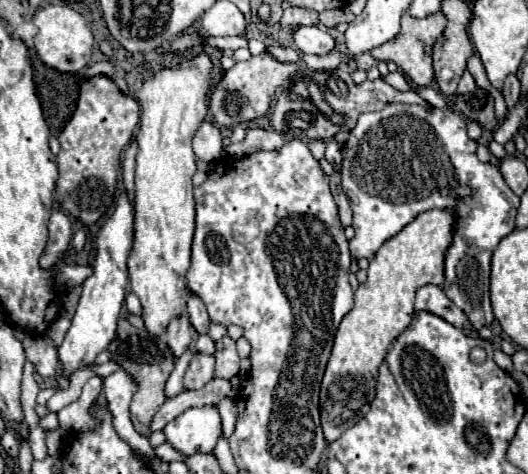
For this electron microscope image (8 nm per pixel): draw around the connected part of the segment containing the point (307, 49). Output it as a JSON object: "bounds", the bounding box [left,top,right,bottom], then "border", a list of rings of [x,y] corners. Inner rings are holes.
{"bounds":[293,26,335,54],"border":[[[295,26],[293,42],[305,54],[327,54],[329,50],[335,48],[333,36],[315,26]]]}

